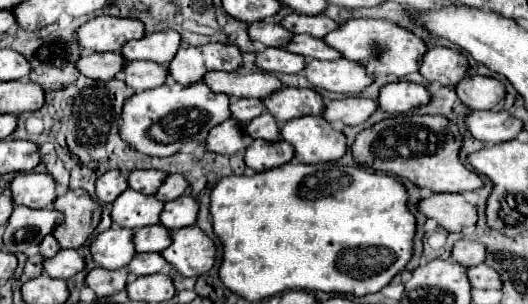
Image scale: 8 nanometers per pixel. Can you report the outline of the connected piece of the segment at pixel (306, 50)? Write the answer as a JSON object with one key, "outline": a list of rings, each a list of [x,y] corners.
{"outline":[[[294,34],[290,44],[286,44],[286,50],[300,54],[304,58],[318,58],[318,60],[336,60],[340,58],[340,52],[326,46],[322,40],[306,36],[306,34]]]}

